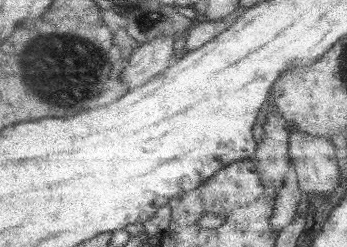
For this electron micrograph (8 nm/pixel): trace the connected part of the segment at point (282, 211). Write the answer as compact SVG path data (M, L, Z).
M294 176L283 188L278 189L277 198L275 198L274 215L271 216L271 227L274 230L281 231L291 221L293 216L297 216L297 206L299 201L304 198L300 187L296 184Z

